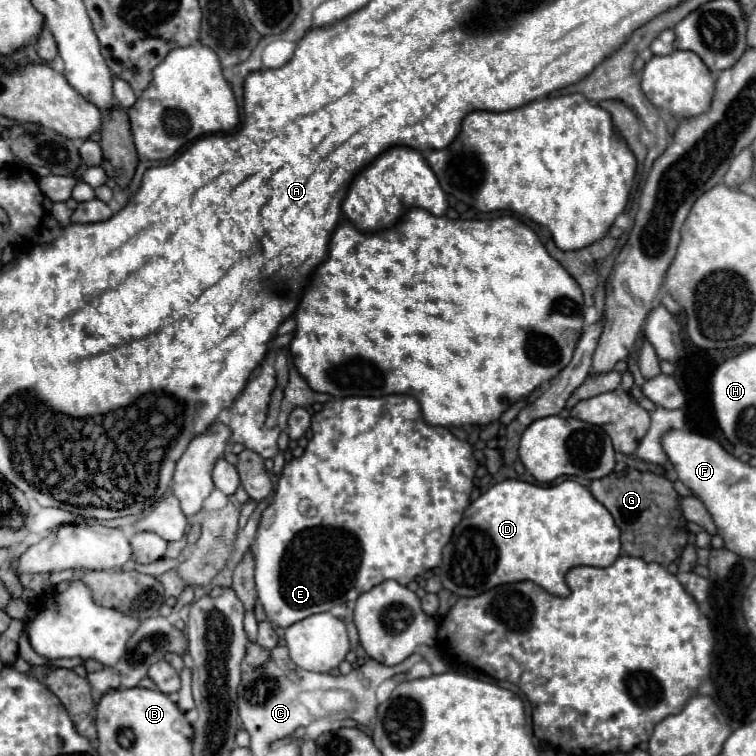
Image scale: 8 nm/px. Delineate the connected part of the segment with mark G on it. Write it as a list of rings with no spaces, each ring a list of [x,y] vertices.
[[[627,467],[619,473],[609,473],[603,479],[595,479],[589,489],[593,497],[601,505],[605,505],[605,509],[613,515],[617,527],[621,529],[623,535],[621,547],[625,555],[639,557],[645,561],[655,561],[665,567],[681,557],[687,545],[689,531],[687,531],[687,521],[681,513],[681,497],[669,479]]]

